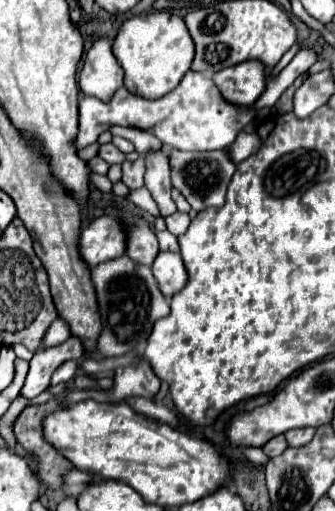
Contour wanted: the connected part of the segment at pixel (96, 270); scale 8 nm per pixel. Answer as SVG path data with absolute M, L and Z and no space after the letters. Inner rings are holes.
M122 256L90 268L90 274L96 288L98 314L102 320L98 352L102 356L122 356L134 350L144 352L154 322L170 314L170 304L160 292L150 266L136 264L128 256Z

